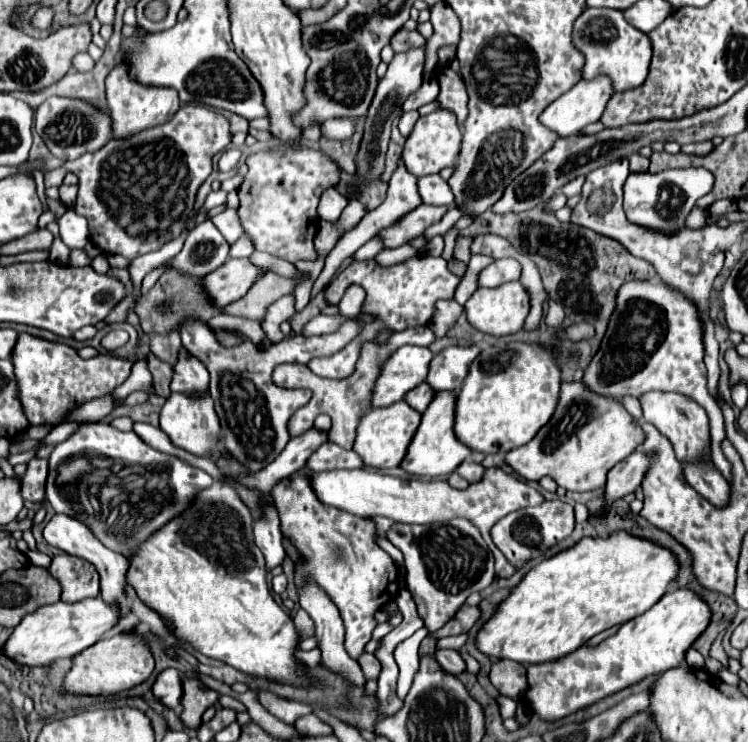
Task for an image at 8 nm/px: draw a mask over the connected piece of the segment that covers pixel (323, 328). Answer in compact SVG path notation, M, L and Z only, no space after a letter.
M318 315L318 317L314 317L314 319L304 327L304 335L332 333L332 331L336 331L340 325L344 325L346 321L348 321L348 317L344 317L344 315Z

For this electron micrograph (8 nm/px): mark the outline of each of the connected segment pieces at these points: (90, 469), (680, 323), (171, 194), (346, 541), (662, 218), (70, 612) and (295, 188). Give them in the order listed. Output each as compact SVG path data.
M106 423L82 425L72 437L54 447L48 463L50 473L46 481L46 499L52 509L82 521L102 545L124 555L126 559L130 559L136 549L166 523L182 515L194 501L196 493L212 485L212 477L202 469L190 467L188 463L178 461L178 457L152 449L134 431L124 433Z
M634 279L624 283L618 289L616 295L616 307L610 315L606 335L600 343L598 353L590 361L590 365L584 371L584 383L598 391L600 395L610 395L614 399L622 399L624 395L640 397L646 391L676 391L692 397L698 401L710 419L710 437L712 460L716 468L728 481L732 481L732 467L722 453L720 441L726 437L724 433L724 417L716 401L710 397L706 389L706 367L704 367L704 321L700 315L700 309L696 303L692 303L686 295L682 295L678 289L670 287L664 281L644 281Z
M186 103L168 123L144 129L124 139L112 139L94 153L86 153L76 161L66 161L64 167L80 179L74 211L88 219L90 241L102 253L134 259L138 255L158 251L164 243L176 239L184 231L186 221L192 217L198 187L212 173L212 157L224 151L230 141L230 121L220 111L206 105Z
M300 469L294 477L276 483L272 487L272 499L278 509L282 533L290 537L306 557L296 569L296 583L300 583L304 575L312 575L330 595L346 627L346 651L352 659L358 659L376 627L374 613L392 601L398 591L398 571L392 557L376 543L376 523L318 501L310 485L308 469Z
M704 167L664 169L660 173L630 173L624 183L624 211L632 223L654 227L658 231L678 231L696 201L710 193L714 175Z
M100 597L84 599L82 603L54 603L36 609L26 615L20 625L14 627L12 635L2 645L2 655L28 667L46 667L56 659L70 659L94 645L98 637L118 623L118 609L108 607Z
M278 147L270 149L266 153L254 153L246 159L248 173L238 189L240 197L240 221L244 231L254 239L254 245L258 251L268 251L270 255L276 255L280 259L286 259L290 263L296 263L300 259L314 261L314 237L318 231L318 201L324 189L330 185L336 185L340 179L340 169L334 161L330 161L324 153L312 151L312 149L300 149L300 147Z

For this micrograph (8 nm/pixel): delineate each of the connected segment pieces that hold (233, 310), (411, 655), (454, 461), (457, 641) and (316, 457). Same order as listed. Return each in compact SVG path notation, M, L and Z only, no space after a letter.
M270 271L270 273L262 275L260 283L254 283L254 287L248 291L246 297L226 305L226 313L260 321L270 303L274 303L282 295L294 293L296 283L298 283L298 279L284 279Z
M422 627L418 629L412 637L408 637L406 641L402 641L396 651L394 651L394 657L396 657L396 663L400 667L400 677L398 677L398 697L404 699L410 685L412 685L412 679L418 671L418 665L420 665L420 655L418 655L418 645L420 641L428 635L428 629Z
M442 391L432 399L428 409L422 413L422 421L406 449L400 469L418 477L442 477L450 475L458 467L458 463L462 463L470 455L470 451L462 447L462 443L454 443L454 431L450 431L450 415L454 415L454 395L456 393Z
M467 634L444 637L440 639L440 641L438 641L436 649L459 650L460 648L464 647L464 643L466 643L467 638L468 638Z
M328 441L328 443L322 443L318 451L314 451L306 467L310 471L332 471L332 469L360 469L364 465L358 459L358 455L354 455L354 451L346 451L334 445L332 441Z

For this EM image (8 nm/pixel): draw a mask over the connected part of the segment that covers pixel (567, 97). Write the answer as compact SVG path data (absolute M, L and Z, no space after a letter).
M604 75L598 79L590 79L590 81L580 81L576 83L570 91L566 91L564 95L560 95L556 101L552 101L544 113L540 115L540 121L546 129L554 131L558 137L570 137L574 133L580 133L586 125L594 123L600 119L606 103L610 101L612 93L610 93L610 79L606 79Z

